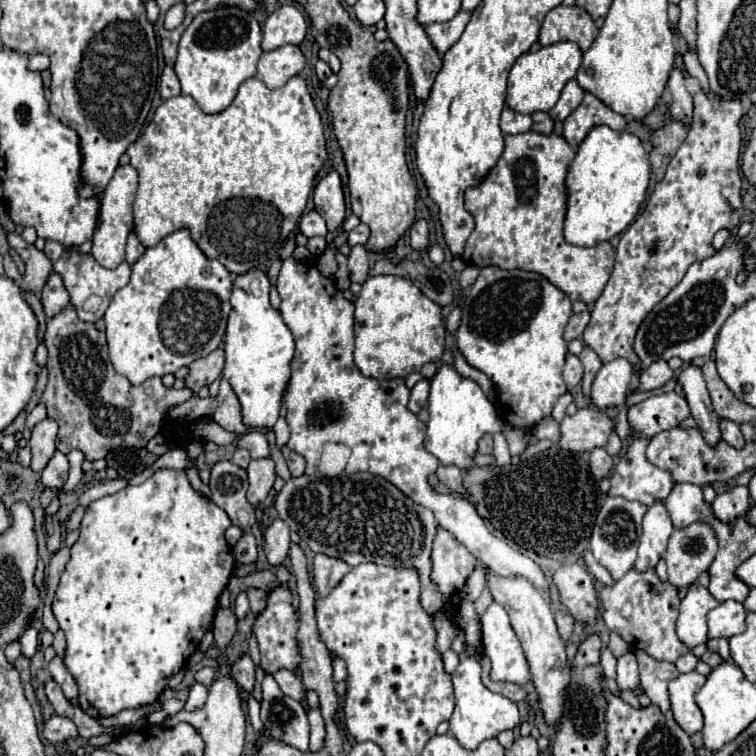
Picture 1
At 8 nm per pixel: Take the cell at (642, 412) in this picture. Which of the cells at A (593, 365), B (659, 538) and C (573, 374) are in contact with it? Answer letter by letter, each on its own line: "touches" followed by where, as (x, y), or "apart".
A: apart
B: apart
C: apart

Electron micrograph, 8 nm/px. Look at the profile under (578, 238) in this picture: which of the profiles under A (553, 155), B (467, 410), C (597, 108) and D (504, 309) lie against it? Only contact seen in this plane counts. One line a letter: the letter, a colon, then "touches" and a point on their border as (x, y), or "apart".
A: touches (565, 212)
B: apart
C: touches (594, 127)
D: apart

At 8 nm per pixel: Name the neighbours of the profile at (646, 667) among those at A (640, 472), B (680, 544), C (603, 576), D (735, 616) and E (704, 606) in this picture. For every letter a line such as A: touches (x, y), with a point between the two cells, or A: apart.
A: apart
B: apart
C: apart
D: apart
E: apart

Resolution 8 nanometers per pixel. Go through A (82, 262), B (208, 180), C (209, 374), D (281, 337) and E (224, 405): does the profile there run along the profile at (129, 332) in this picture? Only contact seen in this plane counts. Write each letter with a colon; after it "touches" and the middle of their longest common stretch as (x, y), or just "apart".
A: touches (117, 291)
B: touches (198, 247)
C: touches (205, 355)
D: touches (229, 311)
E: apart

